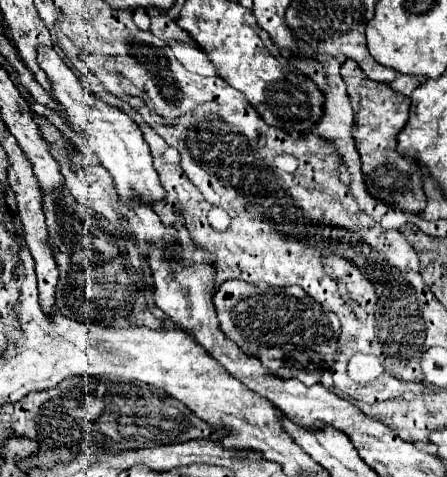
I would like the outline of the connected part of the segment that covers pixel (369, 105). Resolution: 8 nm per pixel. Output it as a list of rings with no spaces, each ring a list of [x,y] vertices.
[[[346,59],[342,63],[340,73],[348,87],[348,97],[354,109],[352,137],[356,141],[356,149],[362,159],[362,173],[364,173],[368,193],[390,207],[422,213],[422,209],[426,207],[426,199],[420,181],[420,169],[416,169],[414,159],[396,153],[396,135],[408,121],[410,99],[390,89],[388,83],[368,81],[368,77],[364,77],[364,71],[358,69],[356,61],[352,59]]]

